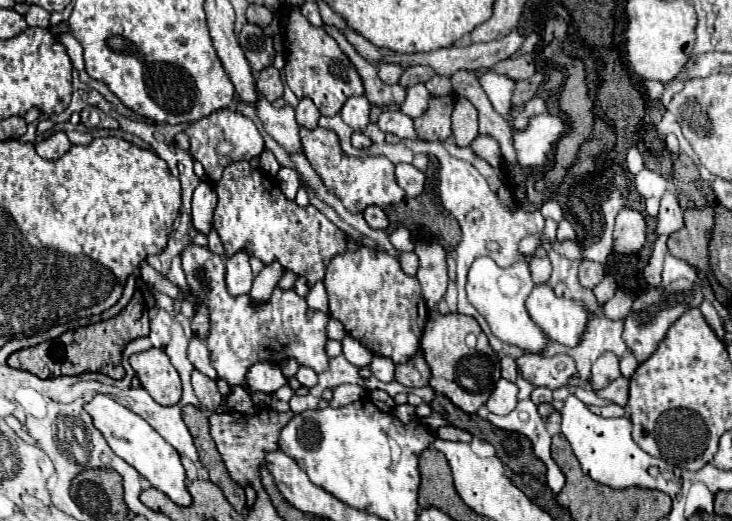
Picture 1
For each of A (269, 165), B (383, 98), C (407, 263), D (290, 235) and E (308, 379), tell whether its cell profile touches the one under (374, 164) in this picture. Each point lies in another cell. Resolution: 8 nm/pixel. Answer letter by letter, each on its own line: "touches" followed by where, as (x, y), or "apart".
A: apart
B: apart
C: apart
D: apart
E: apart

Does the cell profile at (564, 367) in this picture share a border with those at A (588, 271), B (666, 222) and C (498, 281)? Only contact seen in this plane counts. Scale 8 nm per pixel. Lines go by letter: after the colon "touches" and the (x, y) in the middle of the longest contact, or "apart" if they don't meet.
A: apart
B: apart
C: touches (533, 352)

